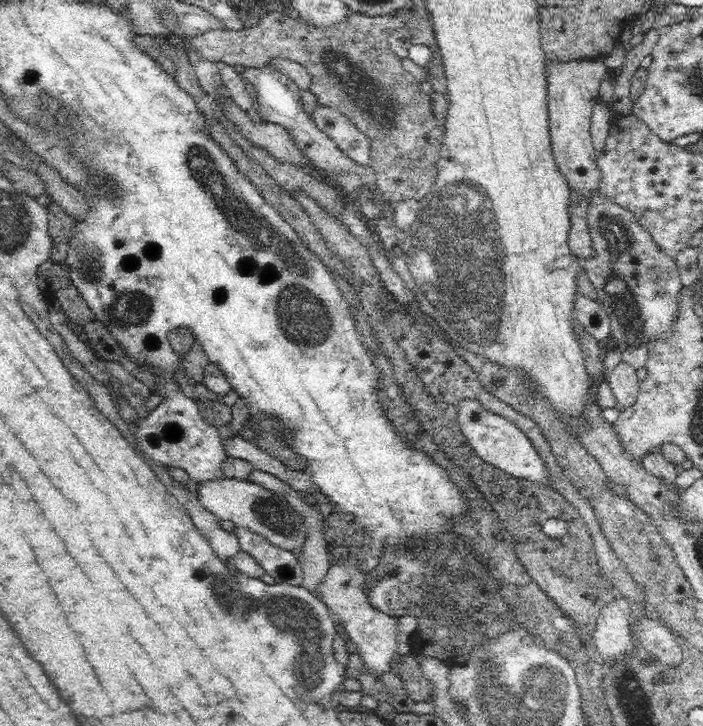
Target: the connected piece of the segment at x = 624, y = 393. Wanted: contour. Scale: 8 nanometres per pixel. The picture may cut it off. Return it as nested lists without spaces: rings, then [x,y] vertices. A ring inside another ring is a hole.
[[[624,361],[618,362],[616,368],[609,372],[606,380],[616,398],[619,411],[627,409],[636,402],[640,381],[636,377],[636,369]]]

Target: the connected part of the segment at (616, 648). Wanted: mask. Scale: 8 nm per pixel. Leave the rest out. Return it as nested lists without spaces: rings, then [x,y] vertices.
[[[618,594],[606,603],[598,615],[596,632],[592,635],[598,652],[602,654],[603,662],[606,658],[612,660],[616,656],[626,654],[626,650],[632,650],[630,603],[628,598]]]

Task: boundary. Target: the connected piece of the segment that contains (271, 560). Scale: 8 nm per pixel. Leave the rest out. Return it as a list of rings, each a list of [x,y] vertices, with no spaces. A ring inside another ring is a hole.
[[[234,527],[233,531],[239,540],[240,550],[251,554],[262,565],[264,572],[274,577],[276,583],[302,585],[303,570],[296,554],[270,543],[266,537],[248,527]]]

